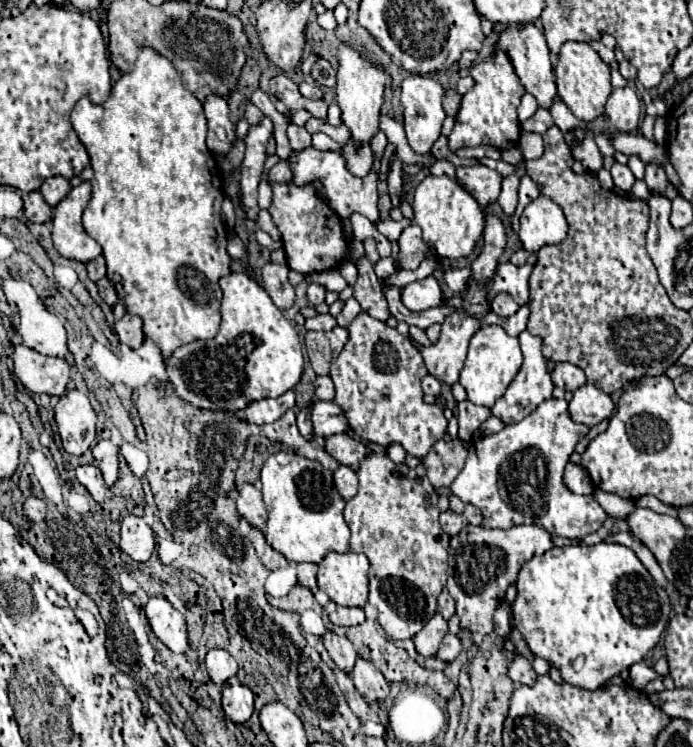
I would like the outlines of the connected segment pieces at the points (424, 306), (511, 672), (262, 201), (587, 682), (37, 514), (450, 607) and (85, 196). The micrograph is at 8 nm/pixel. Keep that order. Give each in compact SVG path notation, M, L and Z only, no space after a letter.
M428 276L424 280L416 280L408 286L404 286L402 302L412 312L436 308L442 304L442 300L444 300L444 292L434 276Z
M520 654L514 656L514 660L508 668L508 676L512 678L514 684L526 684L526 686L532 686L534 680L536 680L536 672L534 672L532 664Z
M264 178L264 180L260 182L260 188L258 188L258 206L260 206L260 208L268 208L270 202L272 202L272 190L270 190L268 180Z
M614 542L552 548L542 556L534 556L520 570L516 588L518 594L512 606L514 624L532 654L556 666L564 682L590 692L640 662L660 640L672 610L664 588L654 582L638 556L630 548Z
M36 496L26 498L26 502L24 502L24 514L26 514L30 520L44 520L46 502L40 500L40 498L36 498Z
M442 590L442 594L438 596L438 612L448 620L454 614L454 600L448 594L448 590Z
M82 182L70 190L70 194L54 208L52 218L52 240L56 250L64 258L72 258L78 262L90 262L102 254L102 248L96 240L92 240L82 226L82 210L90 200L92 188L90 182Z

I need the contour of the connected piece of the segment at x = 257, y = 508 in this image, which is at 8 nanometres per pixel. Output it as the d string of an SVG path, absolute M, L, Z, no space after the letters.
M242 484L238 486L238 498L236 498L236 508L242 518L246 518L252 526L264 528L268 520L268 510L262 498L262 492L254 484Z

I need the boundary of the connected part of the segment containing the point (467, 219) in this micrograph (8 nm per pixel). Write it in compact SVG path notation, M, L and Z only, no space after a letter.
M426 176L414 192L414 220L424 232L424 242L440 258L468 256L484 230L484 212L476 198L456 180L456 176Z

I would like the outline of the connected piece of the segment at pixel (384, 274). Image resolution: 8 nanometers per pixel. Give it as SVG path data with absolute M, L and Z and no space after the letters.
M380 258L378 264L374 266L374 270L376 270L376 276L378 276L380 280L384 280L384 278L388 278L388 276L392 276L392 274L398 272L392 258Z

